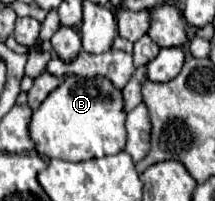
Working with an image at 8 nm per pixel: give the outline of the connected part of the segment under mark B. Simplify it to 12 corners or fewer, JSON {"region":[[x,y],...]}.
{"region":[[65,76],[33,112],[39,154],[81,162],[125,148],[123,94]]}

